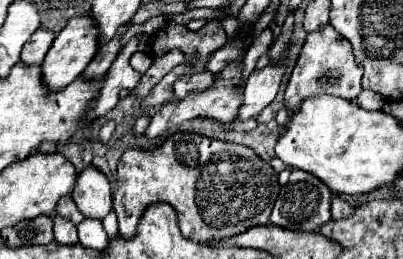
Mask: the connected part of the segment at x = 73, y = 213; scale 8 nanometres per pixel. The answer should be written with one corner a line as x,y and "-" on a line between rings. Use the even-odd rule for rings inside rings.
63,196
59,202
57,202
57,214
63,216
63,218
69,218
71,222
75,222
75,226
79,226
83,222
83,214
77,210
75,202
71,200
71,196

